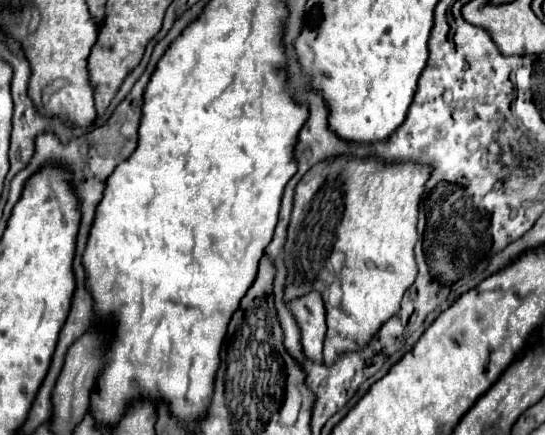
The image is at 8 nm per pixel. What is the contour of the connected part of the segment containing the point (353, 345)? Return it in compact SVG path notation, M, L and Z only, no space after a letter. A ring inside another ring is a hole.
M335 158L333 164L317 164L313 166L305 178L295 188L295 204L293 214L287 230L285 242L285 296L283 302L291 302L311 290L319 290L325 298L327 314L329 314L329 332L325 336L325 350L323 358L329 366L335 356L363 350L367 342L371 342L373 334L399 312L401 298L405 290L413 284L417 276L417 264L413 256L413 246L417 242L417 212L419 212L419 198L423 194L423 184L429 178L427 166L417 164L381 164L375 160L353 160L353 158ZM333 250L349 252L349 260L339 272L339 282L343 288L343 302L341 308L333 308L329 304L329 286L337 278L333 266L329 264L329 256Z

